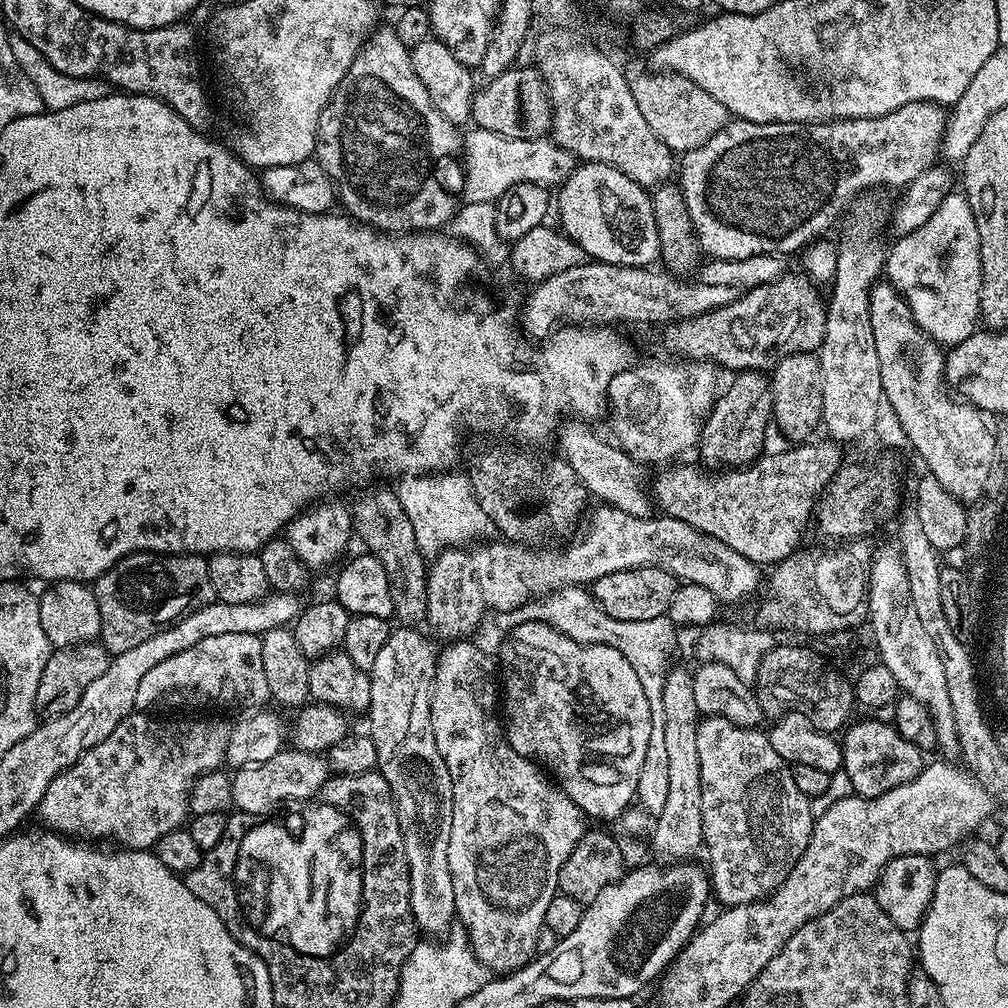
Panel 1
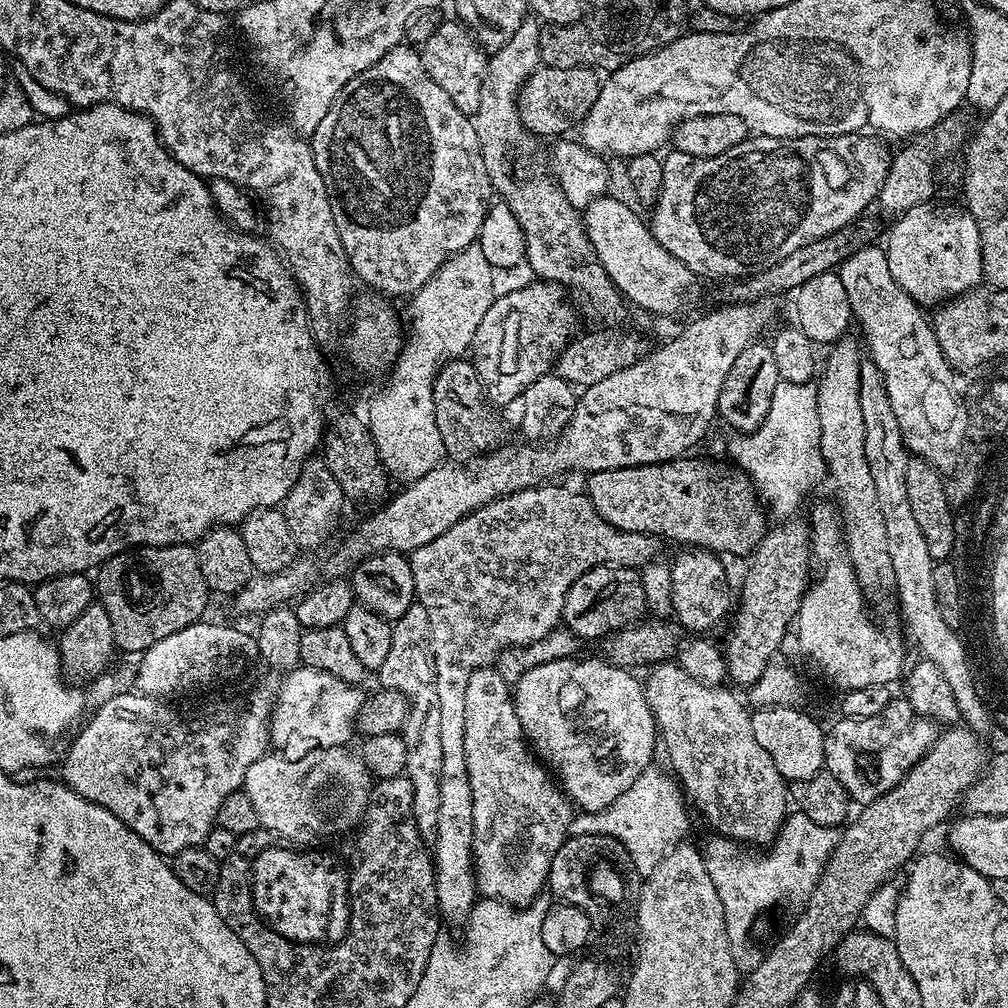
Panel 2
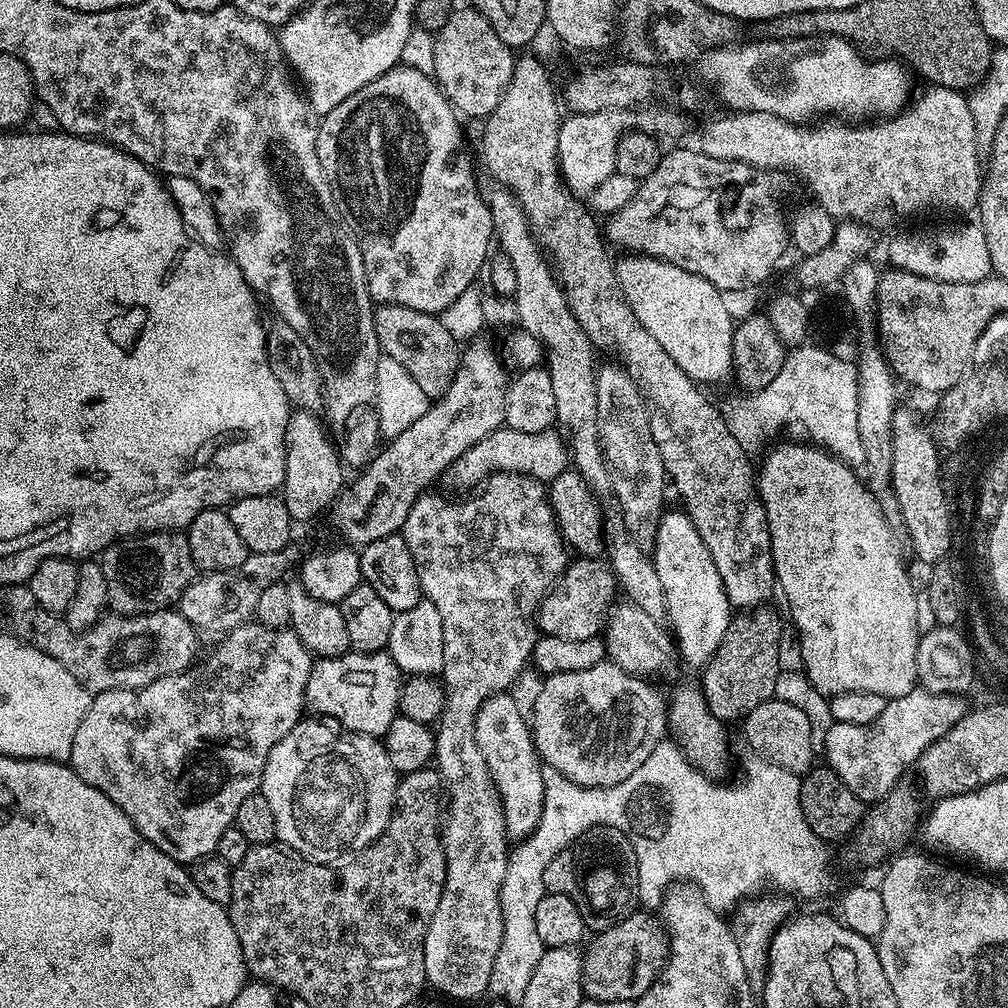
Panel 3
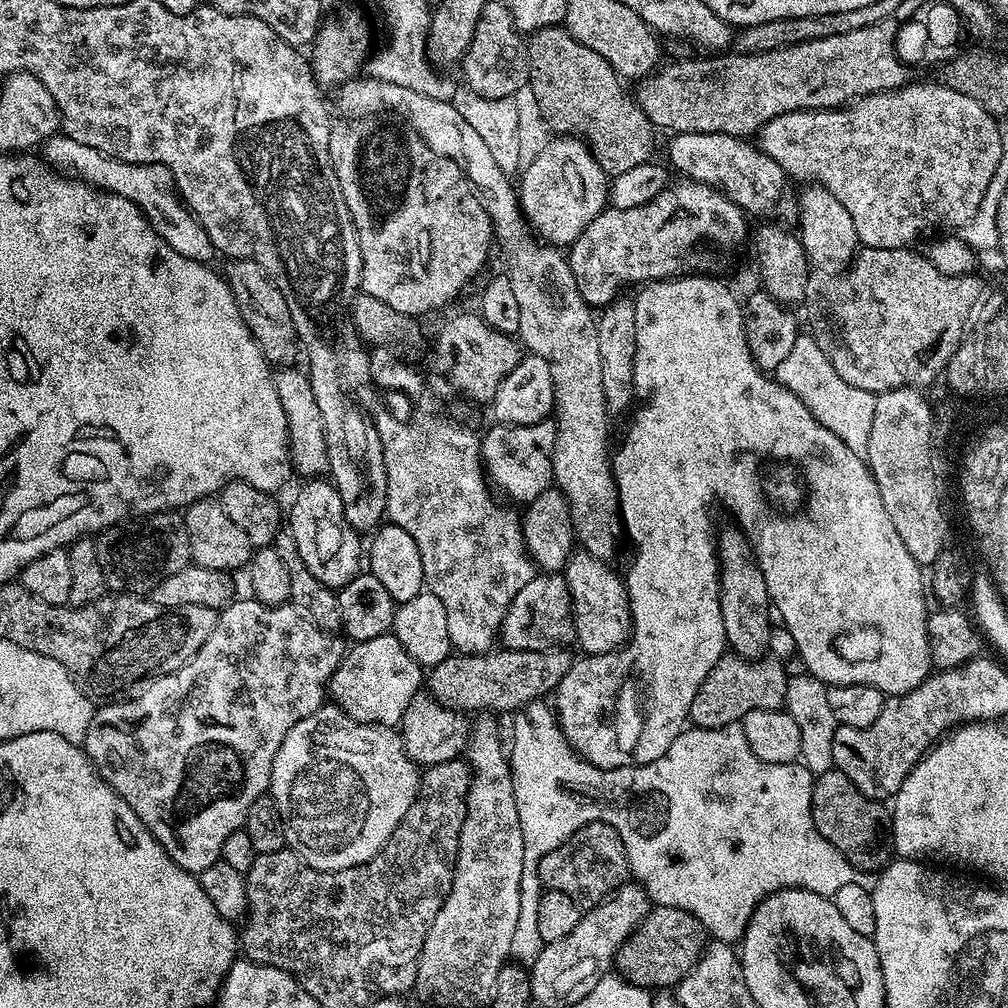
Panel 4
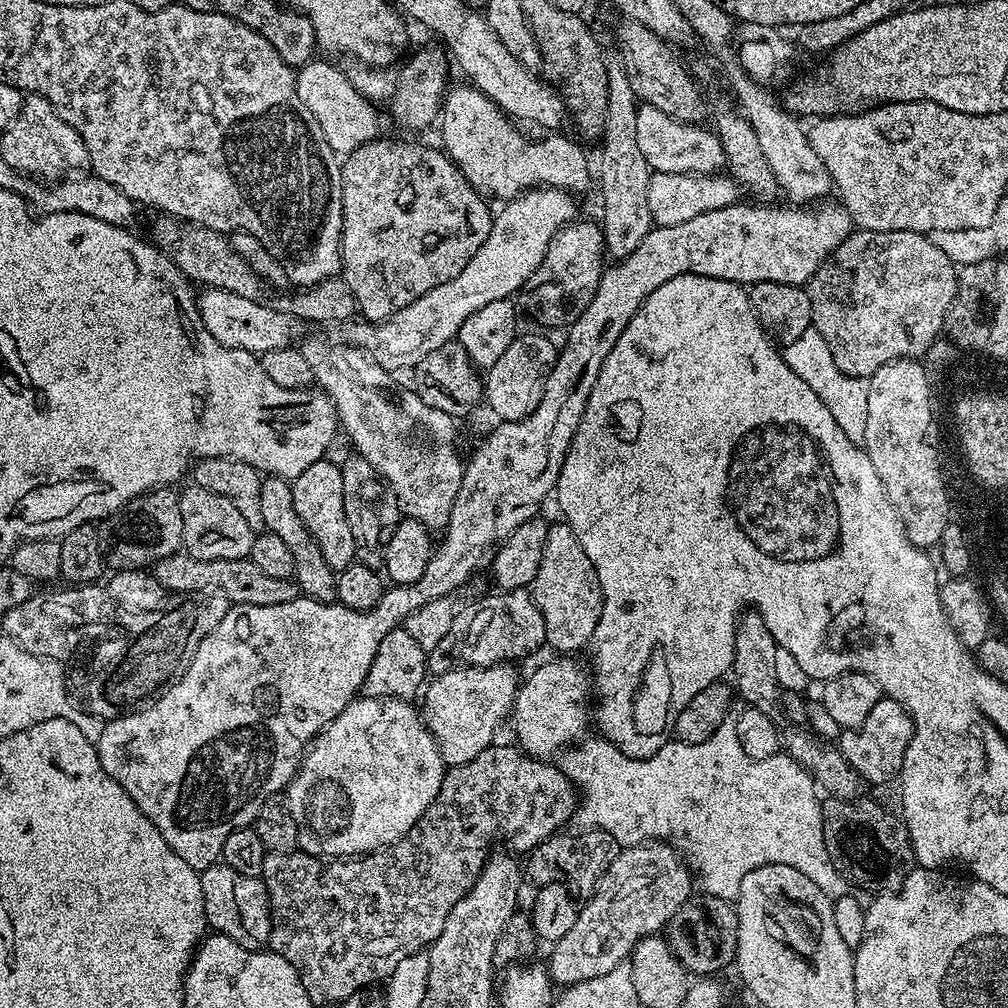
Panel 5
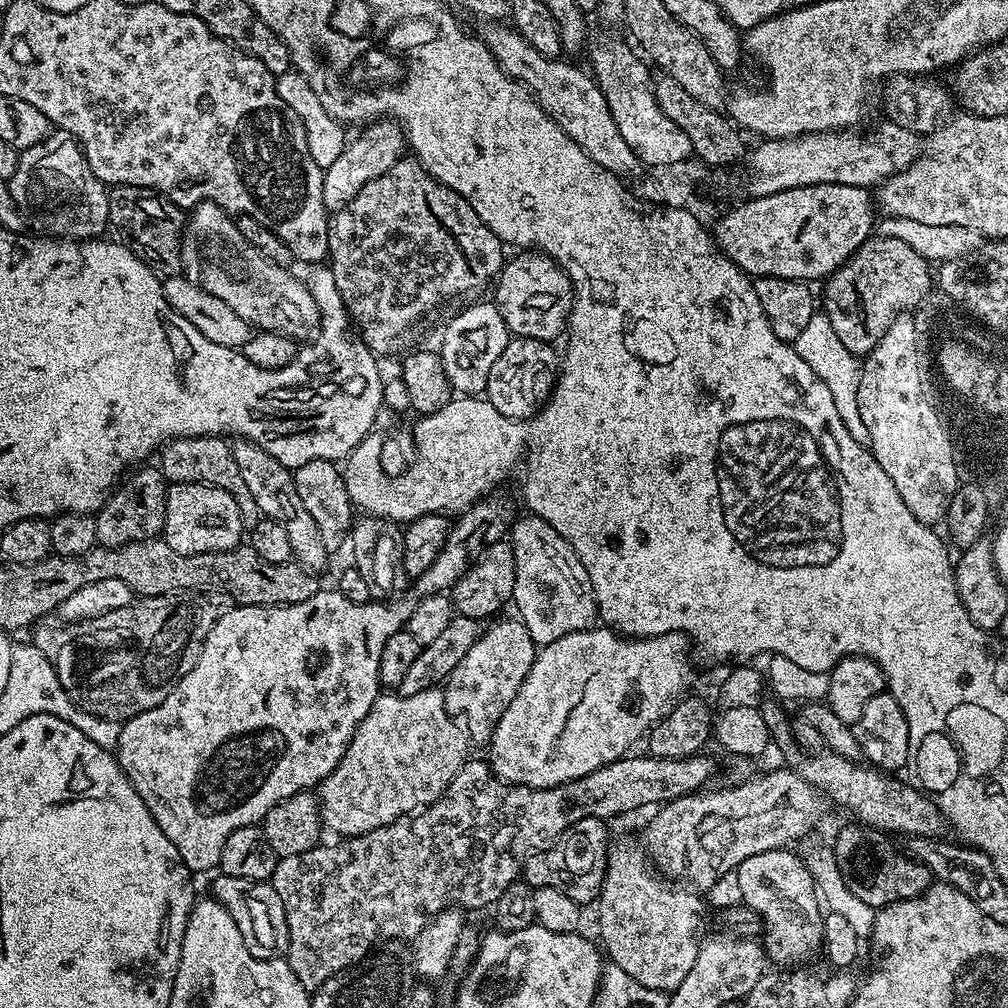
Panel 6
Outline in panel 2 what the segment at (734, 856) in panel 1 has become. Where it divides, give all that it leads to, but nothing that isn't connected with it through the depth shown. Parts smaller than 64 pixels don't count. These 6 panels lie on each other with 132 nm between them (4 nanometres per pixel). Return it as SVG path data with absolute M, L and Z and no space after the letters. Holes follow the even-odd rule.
M665 662L653 664L647 669L648 677L643 677L642 691L646 702L652 711L652 717L656 719L656 731L659 739L662 741L662 752L668 755L668 760L672 763L671 771L674 773L675 779L678 781L681 789L689 797L696 799L696 808L713 824L715 831L721 836L728 837L729 840L740 846L768 846L775 840L780 833L780 828L784 824L784 818L790 808L790 788L786 781L782 778L782 774L778 774L778 766L774 766L774 761L770 759L770 754L766 754L766 750L762 750L762 745L754 738L754 726L752 725L752 712L749 705L743 699L739 700L733 689L728 686L713 686L711 684L703 684L702 682L694 682L694 678L690 678L690 674L686 674L686 670L682 670L682 666L678 662Z

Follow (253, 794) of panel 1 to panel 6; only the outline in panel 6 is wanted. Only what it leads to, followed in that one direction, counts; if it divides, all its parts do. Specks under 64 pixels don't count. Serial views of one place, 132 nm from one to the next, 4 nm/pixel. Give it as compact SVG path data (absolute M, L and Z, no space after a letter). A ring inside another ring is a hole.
M437 686L422 690L422 694L401 696L381 694L376 697L370 714L352 735L343 758L334 766L328 777L318 785L320 819L323 827L337 832L337 837L360 836L378 826L386 826L403 816L413 815L423 807L432 804L444 793L464 761L469 759L470 741L467 731L454 719L444 701L444 688Z

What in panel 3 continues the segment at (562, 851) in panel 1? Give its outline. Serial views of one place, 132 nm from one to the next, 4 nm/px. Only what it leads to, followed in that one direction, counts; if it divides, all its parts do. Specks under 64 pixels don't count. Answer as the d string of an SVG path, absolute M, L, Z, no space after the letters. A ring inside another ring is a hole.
M510 694L492 696L476 715L478 750L489 767L493 786L500 796L505 814L505 830L513 841L519 842L538 826L544 801L544 768L526 717L518 710Z

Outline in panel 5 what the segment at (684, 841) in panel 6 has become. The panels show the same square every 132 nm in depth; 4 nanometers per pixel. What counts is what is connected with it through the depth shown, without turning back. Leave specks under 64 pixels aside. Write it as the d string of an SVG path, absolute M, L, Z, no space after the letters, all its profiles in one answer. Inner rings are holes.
M645 842L642 844L621 847L613 856L612 861L608 864L608 868L605 870L603 876L600 877L600 881L596 883L596 886L592 889L590 895L583 901L580 913L578 914L578 922L574 922L573 928L569 930L563 938L555 941L553 948L556 949L553 950L552 957L550 957L549 960L546 960L546 967L549 973L556 978L559 978L559 976L572 976L568 978L589 980L598 974L606 974L606 970L614 970L614 966L625 963L625 961L631 957L633 949L636 948L637 941L644 940L647 936L655 936L665 931L675 912L688 900L693 899L694 892L692 892L692 888L694 889L693 873L686 867L685 857L681 855L673 845L667 842Z

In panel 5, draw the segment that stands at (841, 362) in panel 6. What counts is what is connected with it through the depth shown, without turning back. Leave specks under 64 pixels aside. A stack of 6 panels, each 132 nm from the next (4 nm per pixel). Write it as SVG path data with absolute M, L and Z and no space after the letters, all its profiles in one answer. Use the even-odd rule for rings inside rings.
M808 328L806 334L801 334L794 342L783 345L782 355L786 366L826 402L826 410L834 414L834 422L850 438L850 442L863 445L866 434L866 394L868 393L867 379L859 376L847 376L838 366L834 366L834 354L830 354L830 346L826 346L826 338L818 334L816 328Z

